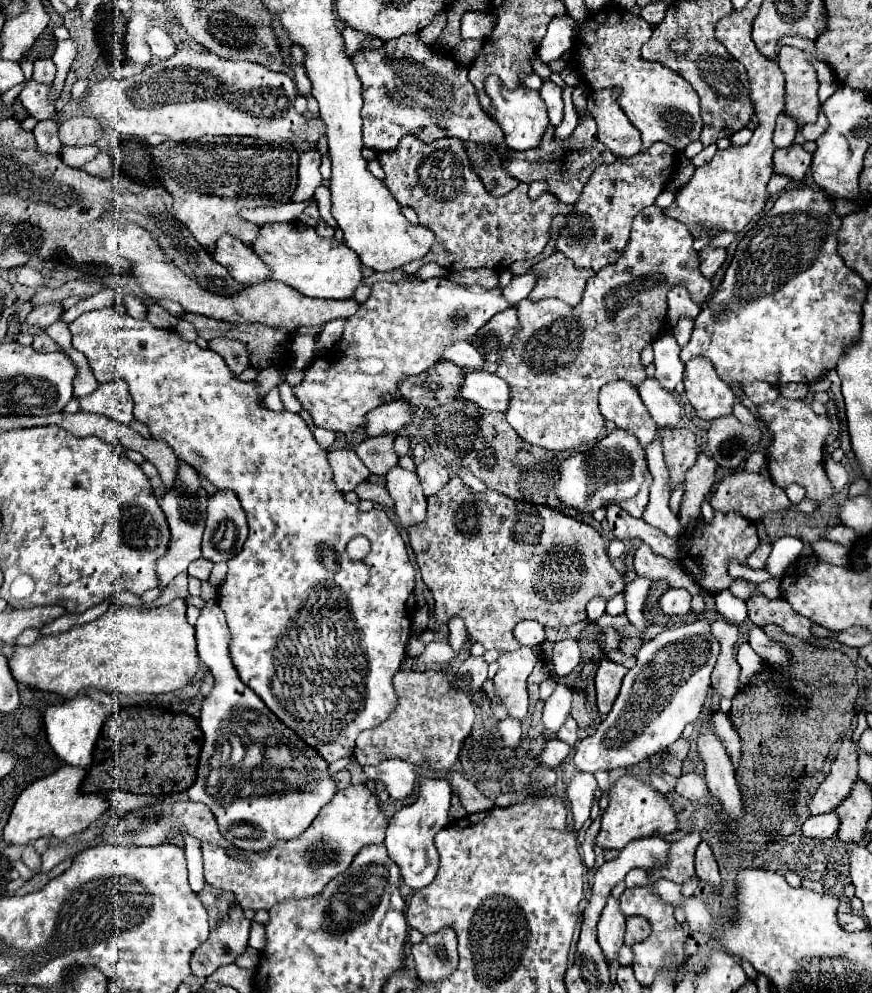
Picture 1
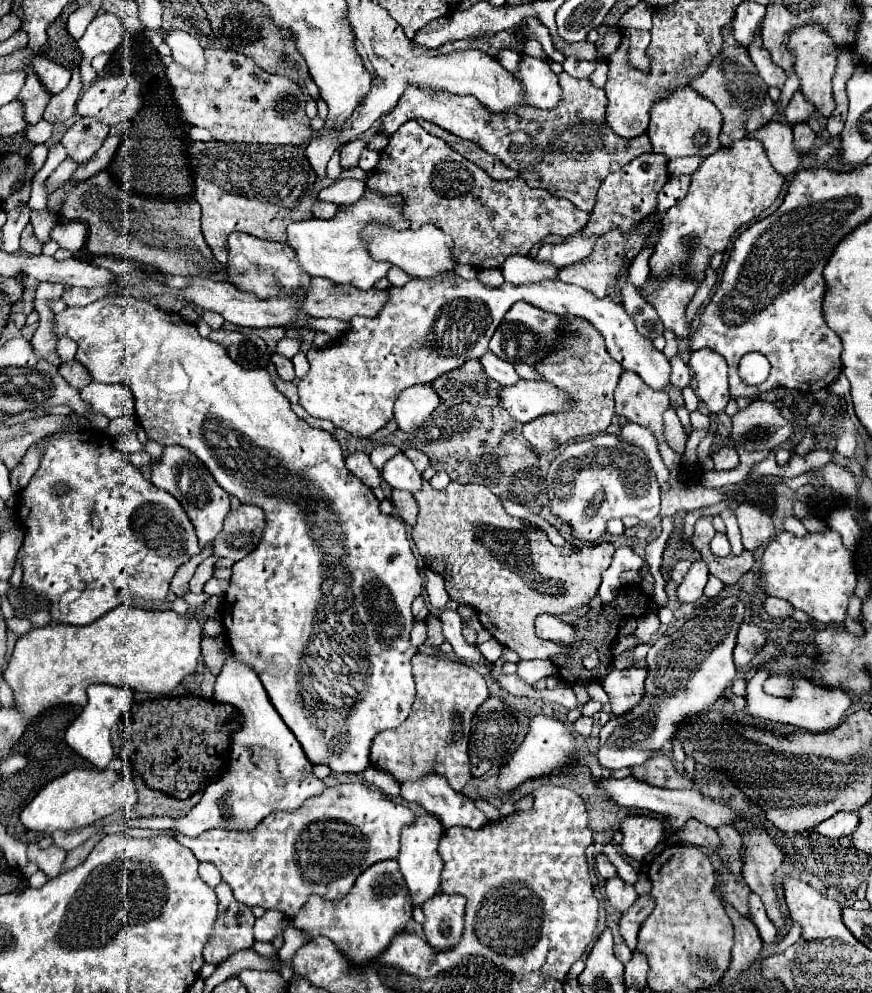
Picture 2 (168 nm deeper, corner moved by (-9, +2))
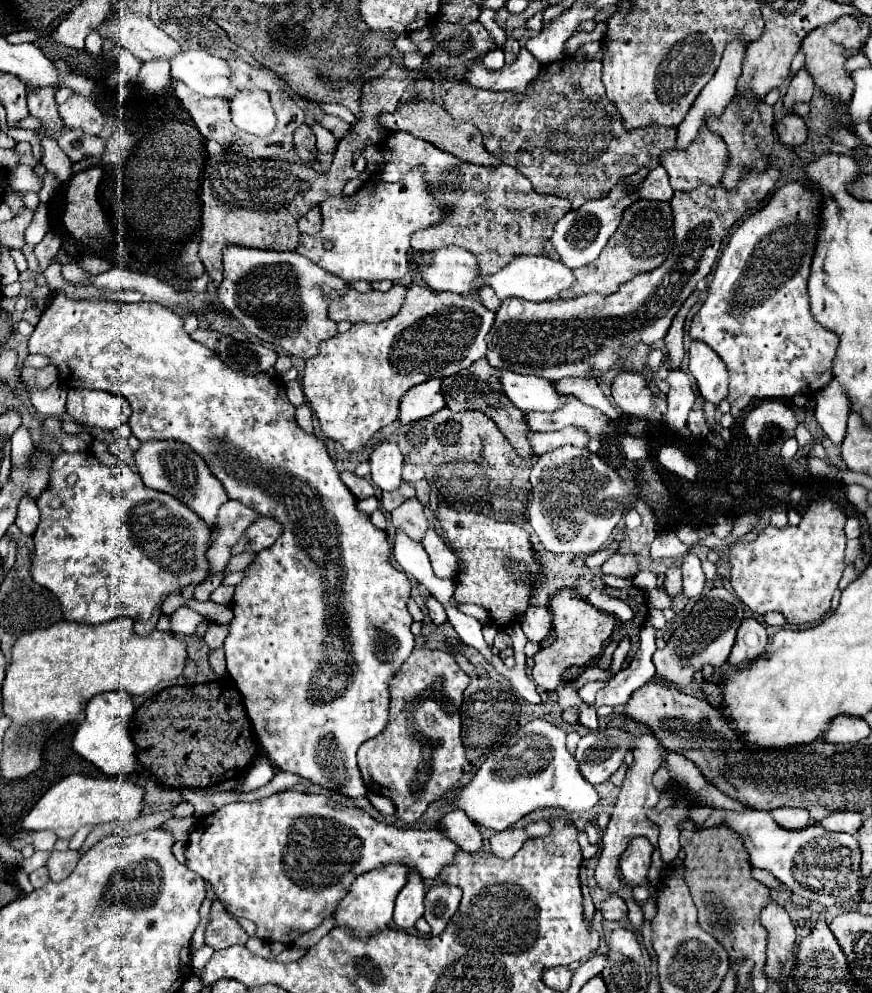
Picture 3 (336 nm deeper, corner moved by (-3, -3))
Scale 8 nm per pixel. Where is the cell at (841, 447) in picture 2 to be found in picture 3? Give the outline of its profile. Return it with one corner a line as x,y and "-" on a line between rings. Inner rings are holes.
832,380
824,390
816,392
816,422
822,426
824,434
834,442
842,444
846,436
846,418
848,418
848,396
844,388

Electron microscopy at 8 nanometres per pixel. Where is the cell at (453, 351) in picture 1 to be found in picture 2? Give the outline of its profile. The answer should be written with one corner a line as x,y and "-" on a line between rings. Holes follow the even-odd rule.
488,351
480,361
482,361
482,367
488,373
488,377
498,381
502,387
510,387
510,385
516,385
520,381
514,365
498,359
492,351

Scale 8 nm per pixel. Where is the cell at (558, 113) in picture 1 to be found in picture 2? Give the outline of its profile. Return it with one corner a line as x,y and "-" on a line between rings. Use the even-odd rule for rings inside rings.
520,53
520,65
514,79
526,93
526,103
538,109
552,109
560,103
560,85
556,73
550,69
546,59

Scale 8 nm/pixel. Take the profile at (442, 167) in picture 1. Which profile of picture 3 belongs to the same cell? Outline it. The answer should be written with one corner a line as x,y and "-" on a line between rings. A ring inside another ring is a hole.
394,132
386,140
386,146
382,144
382,156
386,164
378,170
380,178
398,182
400,176
406,176
414,168
424,168
428,192
446,208
440,222
412,236
412,250
430,252
448,244
460,246
478,258
478,272
484,276
494,274
518,254
546,254
542,240
548,240
554,224
572,210
570,202
564,198
534,192
528,178
512,166
500,164
490,168
460,162
456,156
408,132

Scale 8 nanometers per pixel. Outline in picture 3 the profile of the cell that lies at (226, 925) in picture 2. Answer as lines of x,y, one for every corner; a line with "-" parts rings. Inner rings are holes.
214,900
208,924
206,924
206,944
214,950
224,950
234,944
246,944
248,934
238,924
238,918
232,916
220,900

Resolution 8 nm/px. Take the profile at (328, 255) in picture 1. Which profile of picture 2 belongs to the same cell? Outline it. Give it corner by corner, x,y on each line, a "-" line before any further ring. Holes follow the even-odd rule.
366,189
364,197
352,205
342,205
336,211
334,219
306,219
288,225
288,245
298,255
298,265
302,271
314,277
326,277
332,283
348,283
358,289
370,289
382,277
386,277
392,267
386,261
374,261
366,249
366,241
362,239
362,231
370,223
390,225
392,229
406,231
410,227
410,219
404,215
406,197
382,197
374,193
374,189

